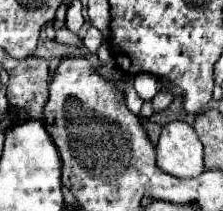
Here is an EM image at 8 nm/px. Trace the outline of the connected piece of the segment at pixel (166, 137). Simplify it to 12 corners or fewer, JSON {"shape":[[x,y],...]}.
{"shape":[[185,121],[167,123],[157,165],[179,179],[205,171],[203,145]]}

